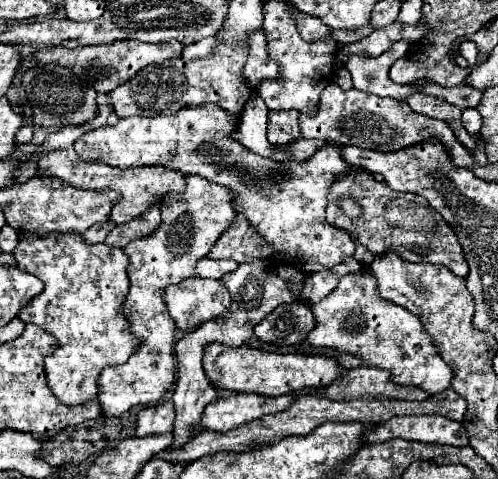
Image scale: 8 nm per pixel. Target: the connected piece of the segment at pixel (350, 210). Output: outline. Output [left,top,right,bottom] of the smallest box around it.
[339,198,362,220]

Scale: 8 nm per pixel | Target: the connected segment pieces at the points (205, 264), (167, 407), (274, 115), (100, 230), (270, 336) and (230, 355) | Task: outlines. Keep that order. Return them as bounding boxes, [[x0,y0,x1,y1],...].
[[197,258,237,278],[137,400,175,436],[267,110,301,144],[81,222,115,244],[253,302,317,346],[203,342,345,396]]

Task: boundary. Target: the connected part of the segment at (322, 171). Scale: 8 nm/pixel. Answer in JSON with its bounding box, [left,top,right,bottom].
[75,106,355,274]

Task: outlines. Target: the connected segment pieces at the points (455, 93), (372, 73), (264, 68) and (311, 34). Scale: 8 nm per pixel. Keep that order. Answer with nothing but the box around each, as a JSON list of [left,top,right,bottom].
[[421,84,481,108],[345,40,415,100],[243,30,277,90],[293,10,329,40]]

